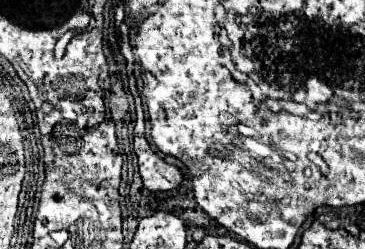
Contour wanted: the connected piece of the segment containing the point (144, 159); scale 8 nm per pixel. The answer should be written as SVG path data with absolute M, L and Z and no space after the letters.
M144 133L134 135L134 151L138 155L138 165L140 165L140 175L142 183L148 191L170 191L176 189L182 181L182 173L178 167L166 163L160 159L148 145Z

